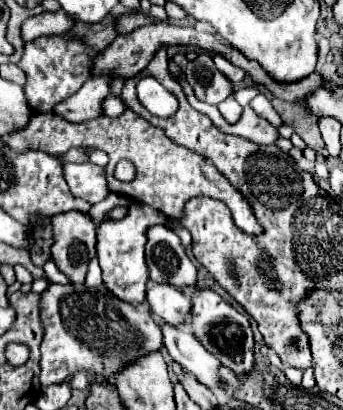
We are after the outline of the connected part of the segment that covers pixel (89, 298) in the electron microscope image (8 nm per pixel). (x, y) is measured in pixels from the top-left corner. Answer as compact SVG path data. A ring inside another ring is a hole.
M50 284L50 288L42 294L42 324L46 332L40 346L42 386L62 384L68 374L80 370L114 384L112 376L124 370L124 366L130 366L162 346L162 330L154 322L148 302L136 306L122 302L104 286L88 288Z

